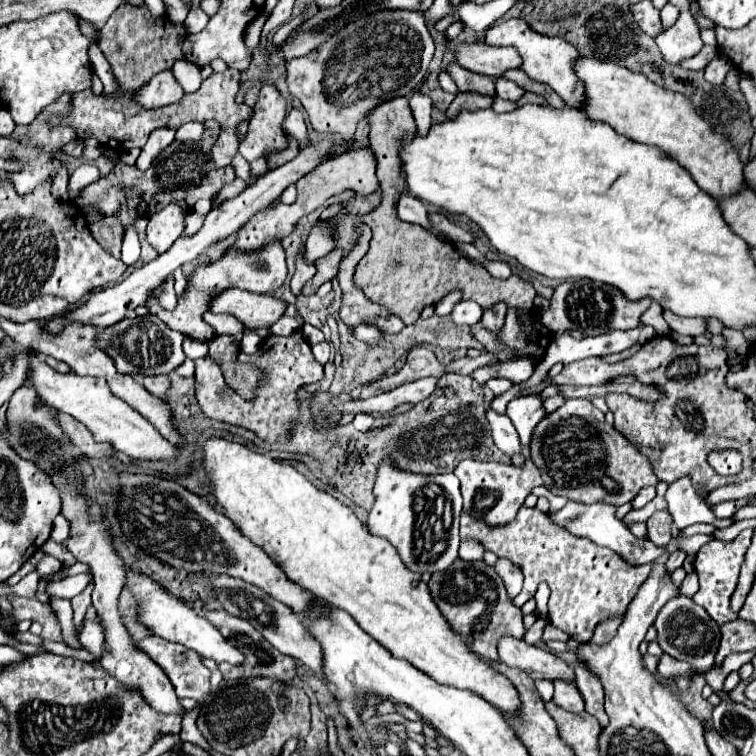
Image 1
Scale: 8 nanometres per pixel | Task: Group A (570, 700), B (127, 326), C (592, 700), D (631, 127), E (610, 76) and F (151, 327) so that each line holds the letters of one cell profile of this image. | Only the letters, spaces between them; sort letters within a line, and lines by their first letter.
A
B F
C
D E

